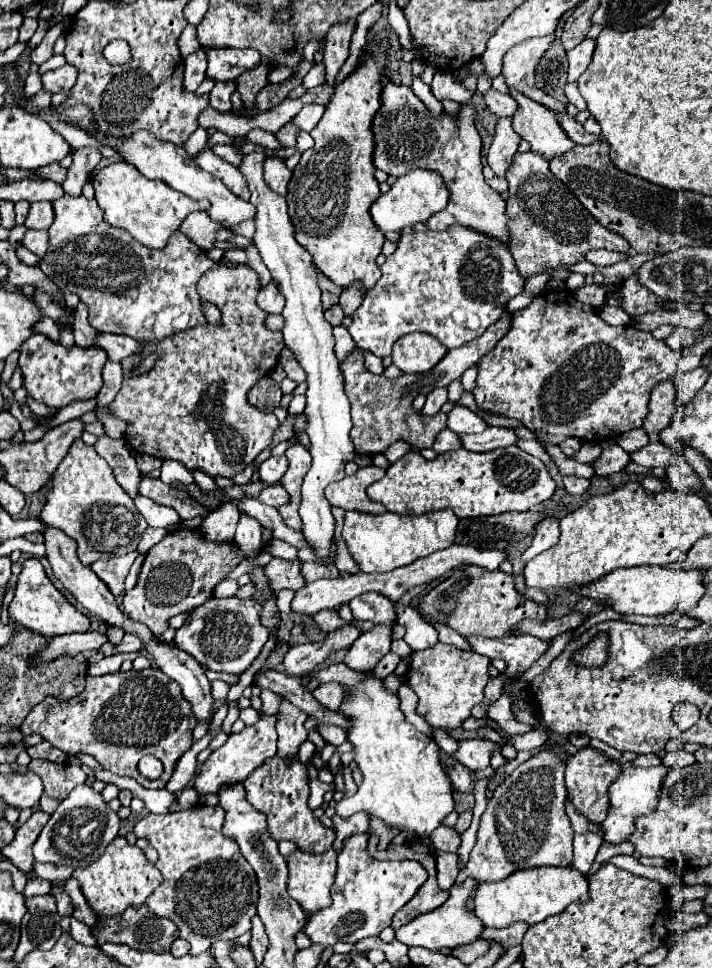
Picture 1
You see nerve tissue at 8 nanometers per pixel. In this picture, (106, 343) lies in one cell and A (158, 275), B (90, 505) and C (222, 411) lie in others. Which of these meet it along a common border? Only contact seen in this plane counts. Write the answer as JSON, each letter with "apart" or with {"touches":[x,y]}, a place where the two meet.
{"A":{"touches":[121,334]},"B":"apart","C":{"touches":[134,354]}}

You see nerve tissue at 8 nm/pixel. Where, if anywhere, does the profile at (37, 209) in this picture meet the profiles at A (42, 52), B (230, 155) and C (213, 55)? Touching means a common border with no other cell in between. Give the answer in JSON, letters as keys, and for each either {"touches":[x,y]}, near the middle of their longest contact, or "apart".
{"A":"apart","B":"apart","C":"apart"}

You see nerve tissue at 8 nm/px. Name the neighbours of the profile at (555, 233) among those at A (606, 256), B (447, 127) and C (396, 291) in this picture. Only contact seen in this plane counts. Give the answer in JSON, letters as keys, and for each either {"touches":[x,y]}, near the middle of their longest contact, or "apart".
{"A":{"touches":[607,249]},"B":{"touches":[507,223]},"C":{"touches":[514,263]}}

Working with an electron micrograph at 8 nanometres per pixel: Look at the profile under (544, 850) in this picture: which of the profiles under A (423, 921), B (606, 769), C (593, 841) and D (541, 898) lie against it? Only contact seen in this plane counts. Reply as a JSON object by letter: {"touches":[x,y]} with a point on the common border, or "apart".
{"A":{"touches":[466,878]},"B":{"touches":[564,780]},"C":{"touches":[573,849]},"D":{"touches":[524,868]}}

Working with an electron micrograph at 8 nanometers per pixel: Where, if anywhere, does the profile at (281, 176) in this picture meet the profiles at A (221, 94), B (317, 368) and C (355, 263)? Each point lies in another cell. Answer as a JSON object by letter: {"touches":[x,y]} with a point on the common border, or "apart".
{"A":"apart","B":{"touches":[266,183]},"C":{"touches":[288,183]}}

